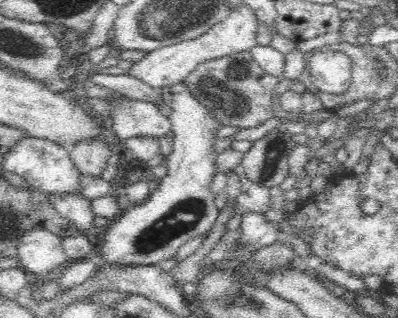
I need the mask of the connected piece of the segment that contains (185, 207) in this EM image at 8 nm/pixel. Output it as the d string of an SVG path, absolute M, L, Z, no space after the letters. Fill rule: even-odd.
M183 81L159 90L160 97L171 109L168 118L172 124L170 130L174 134L173 150L166 158L167 173L162 182L152 188L146 201L135 204L134 208L120 213L120 218L104 232L104 246L94 250L93 258L108 264L155 264L174 259L179 249L197 236L206 235L216 223L220 210L213 203L214 195L209 190L211 180L216 172L216 154L213 144L215 131L221 126L203 104L200 104L190 93Z

